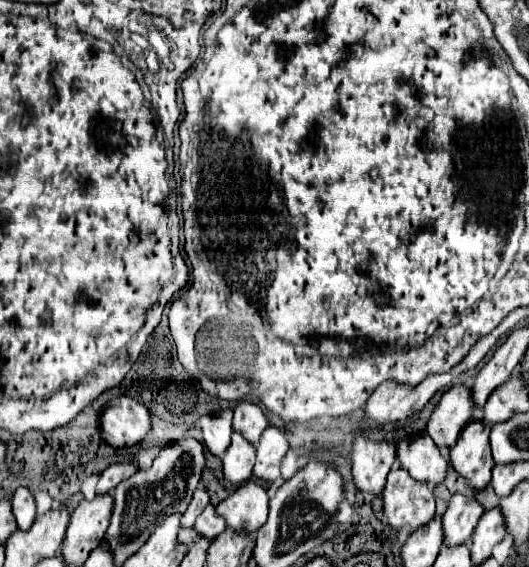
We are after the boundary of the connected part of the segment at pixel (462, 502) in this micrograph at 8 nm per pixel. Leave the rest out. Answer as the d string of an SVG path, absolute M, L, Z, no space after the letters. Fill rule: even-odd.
M455 494L443 514L443 542L447 546L467 544L483 514L483 506L475 498Z

